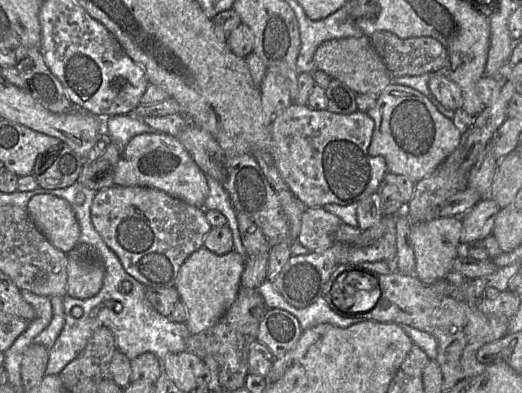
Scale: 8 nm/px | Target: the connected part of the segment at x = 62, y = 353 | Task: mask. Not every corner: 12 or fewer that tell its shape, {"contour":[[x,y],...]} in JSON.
{"contour":[[101,240],[103,285],[63,297],[65,324],[45,376],[59,374],[100,327],[130,360],[186,351],[185,323],[159,314],[145,286]]}

